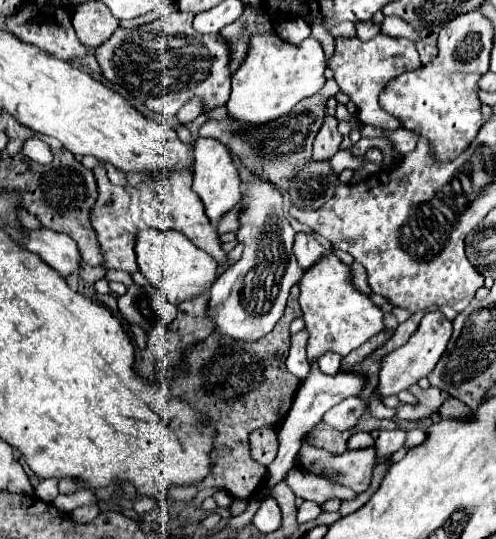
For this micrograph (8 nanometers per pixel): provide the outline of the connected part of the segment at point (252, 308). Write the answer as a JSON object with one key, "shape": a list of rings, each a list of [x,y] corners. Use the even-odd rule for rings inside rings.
{"shape":[[[251,170],[251,176],[253,176],[253,182],[243,184],[241,200],[239,200],[241,208],[237,214],[239,228],[237,228],[235,236],[237,236],[237,242],[243,246],[241,260],[235,262],[231,268],[227,268],[215,280],[215,284],[209,290],[209,304],[207,304],[207,320],[213,322],[213,332],[221,334],[221,336],[231,336],[231,338],[243,340],[243,342],[255,342],[275,328],[275,324],[283,316],[291,286],[297,284],[297,280],[303,276],[303,268],[299,268],[299,264],[293,256],[295,230],[291,228],[291,224],[283,212],[281,192],[275,188],[275,184],[271,184],[269,180],[263,180],[261,174],[257,174],[255,170]]]}

